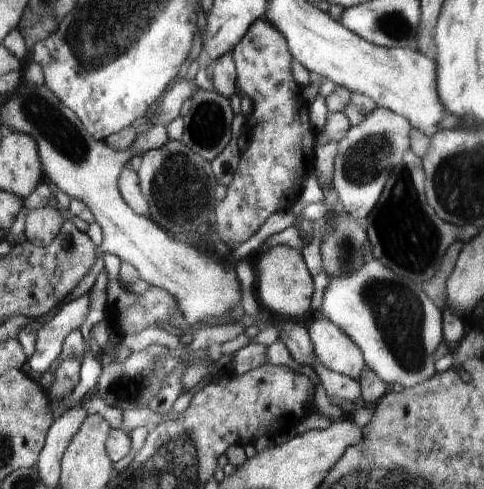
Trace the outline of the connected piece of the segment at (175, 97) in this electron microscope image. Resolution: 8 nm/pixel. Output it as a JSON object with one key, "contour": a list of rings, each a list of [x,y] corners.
{"contour":[[[183,78],[177,80],[177,83],[173,85],[172,89],[164,95],[164,98],[159,104],[158,112],[149,121],[149,125],[153,126],[155,123],[171,123],[171,121],[179,117],[179,111],[181,111],[183,103],[187,99],[191,99],[197,90],[198,86],[195,84],[195,79],[187,80],[187,78]]]}

